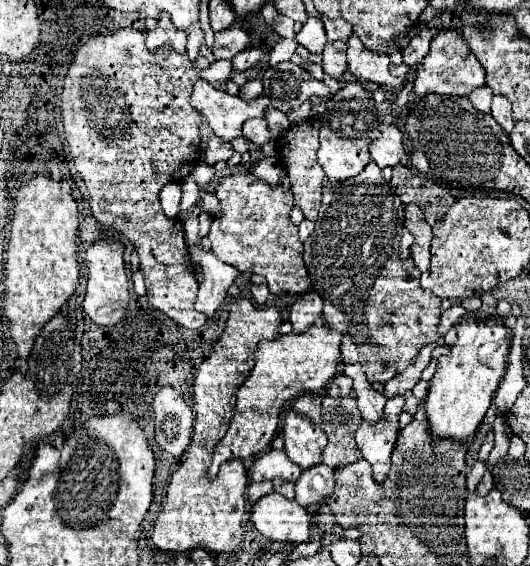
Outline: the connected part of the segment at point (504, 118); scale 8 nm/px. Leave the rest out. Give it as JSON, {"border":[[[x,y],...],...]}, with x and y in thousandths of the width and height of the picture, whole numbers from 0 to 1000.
{"border":[[[930,170],[926,205],[938,212],[938,219],[953,230],[953,237],[964,237],[968,230],[968,208],[964,208],[964,184],[953,177],[953,170]]]}

